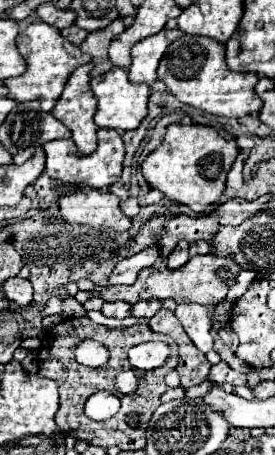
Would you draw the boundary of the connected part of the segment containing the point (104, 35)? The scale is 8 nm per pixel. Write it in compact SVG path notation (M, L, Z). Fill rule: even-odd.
M114 19L106 29L98 29L94 33L88 33L88 37L80 45L80 49L82 49L82 53L88 53L92 57L92 63L94 63L92 75L102 75L112 67L112 63L108 59L108 45L124 29L126 29L124 23L120 19Z

